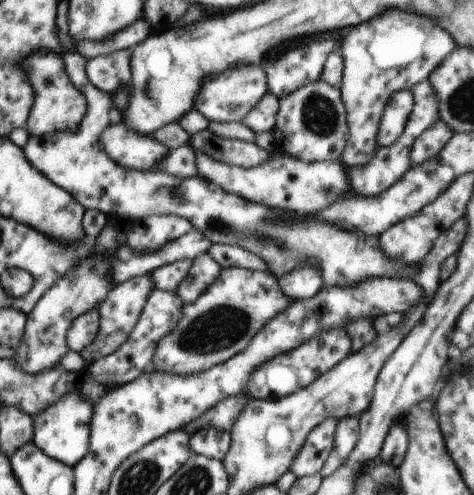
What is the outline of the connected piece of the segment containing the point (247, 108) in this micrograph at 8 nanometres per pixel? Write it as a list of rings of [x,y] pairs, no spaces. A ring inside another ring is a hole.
[[[232,66],[220,74],[206,74],[204,76],[204,88],[200,88],[200,96],[196,96],[196,110],[201,112],[209,122],[220,122],[220,124],[242,120],[260,104],[264,94],[268,92],[267,73],[262,66]]]

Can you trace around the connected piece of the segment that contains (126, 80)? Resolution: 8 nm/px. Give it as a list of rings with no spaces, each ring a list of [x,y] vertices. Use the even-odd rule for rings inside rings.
[[[132,48],[96,56],[86,63],[88,80],[101,91],[116,94],[130,86]]]

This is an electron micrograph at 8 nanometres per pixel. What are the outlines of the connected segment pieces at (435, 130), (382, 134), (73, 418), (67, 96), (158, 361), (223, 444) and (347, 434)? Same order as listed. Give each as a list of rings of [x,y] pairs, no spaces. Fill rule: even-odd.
[[[438,119],[432,126],[429,126],[412,144],[410,148],[410,162],[422,164],[426,160],[437,156],[452,138],[453,132],[448,128],[448,124],[442,119]]]
[[[411,90],[398,91],[386,102],[378,128],[378,146],[392,146],[406,128],[408,116],[412,112],[414,98]]]
[[[72,393],[64,394],[52,406],[48,406],[44,412],[31,416],[32,422],[34,422],[32,441],[48,456],[68,466],[76,466],[87,455],[90,446],[92,413],[93,406],[88,402],[86,393],[81,396]]]
[[[42,48],[34,54],[30,54],[24,60],[22,68],[28,76],[28,82],[32,84],[32,88],[35,88],[35,98],[40,96],[40,100],[36,100],[36,112],[32,112],[32,120],[28,120],[26,132],[32,136],[46,136],[46,134],[58,132],[58,130],[72,130],[72,128],[76,130],[76,126],[83,122],[83,118],[87,114],[87,98],[72,84],[63,58],[56,52]]]
[[[223,268],[216,282],[194,304],[184,303],[182,318],[156,346],[153,370],[191,375],[224,364],[238,352],[244,352],[260,330],[292,304],[278,279],[269,271]]]
[[[214,428],[198,430],[191,437],[191,450],[196,454],[223,461],[230,452],[231,432],[220,432]]]
[[[346,417],[338,421],[334,446],[324,466],[319,470],[323,477],[330,476],[346,462],[358,442],[358,435],[360,434],[359,424],[359,417]]]

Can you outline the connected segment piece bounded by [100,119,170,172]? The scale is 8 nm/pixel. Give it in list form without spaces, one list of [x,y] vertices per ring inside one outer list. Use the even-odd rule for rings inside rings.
[[[115,119],[102,132],[100,146],[116,164],[140,172],[158,171],[158,162],[170,150],[155,137],[138,134]]]

